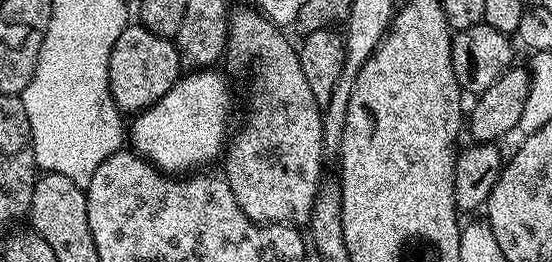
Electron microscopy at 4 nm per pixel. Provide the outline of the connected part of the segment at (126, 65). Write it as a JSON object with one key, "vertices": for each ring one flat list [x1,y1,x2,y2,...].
{"vertices":[[133,22,126,26,123,34,119,34,119,38,111,50,109,89,114,102,117,103,117,107,121,109,122,113,136,114,145,108,150,108,152,104,159,102,159,98,163,98,163,94,167,94,167,90,171,90,175,86,175,82,181,79,182,75,183,65,181,55,177,52,176,43,168,36,160,36,154,32,149,32,142,28,140,23]]}

